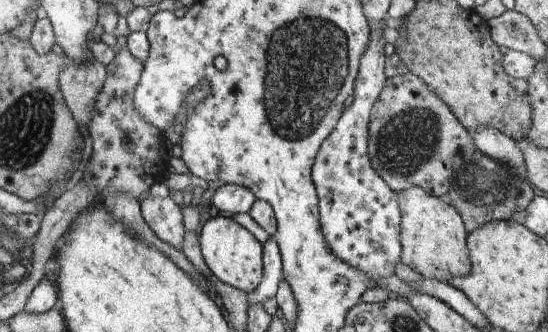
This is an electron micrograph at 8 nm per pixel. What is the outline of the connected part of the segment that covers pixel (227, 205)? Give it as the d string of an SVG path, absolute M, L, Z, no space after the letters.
M226 184L216 190L210 201L214 212L222 215L232 215L239 211L249 211L255 203L252 191L239 184Z

